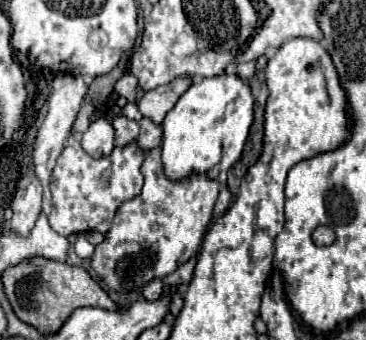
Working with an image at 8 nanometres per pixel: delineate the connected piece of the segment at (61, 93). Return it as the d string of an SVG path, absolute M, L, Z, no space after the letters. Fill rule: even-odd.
M62 73L62 75L56 75L54 81L50 83L52 87L52 93L48 97L48 115L44 117L40 129L38 129L38 137L36 137L36 147L34 147L34 169L36 169L36 175L40 177L42 181L42 187L44 187L44 201L42 201L42 213L50 213L50 207L52 207L52 195L50 195L50 175L52 175L52 169L54 169L54 163L58 159L58 155L62 153L64 149L64 141L68 139L70 135L70 129L76 121L76 115L80 111L80 105L88 93L88 85L86 81L80 77L80 75L72 75L72 73Z

